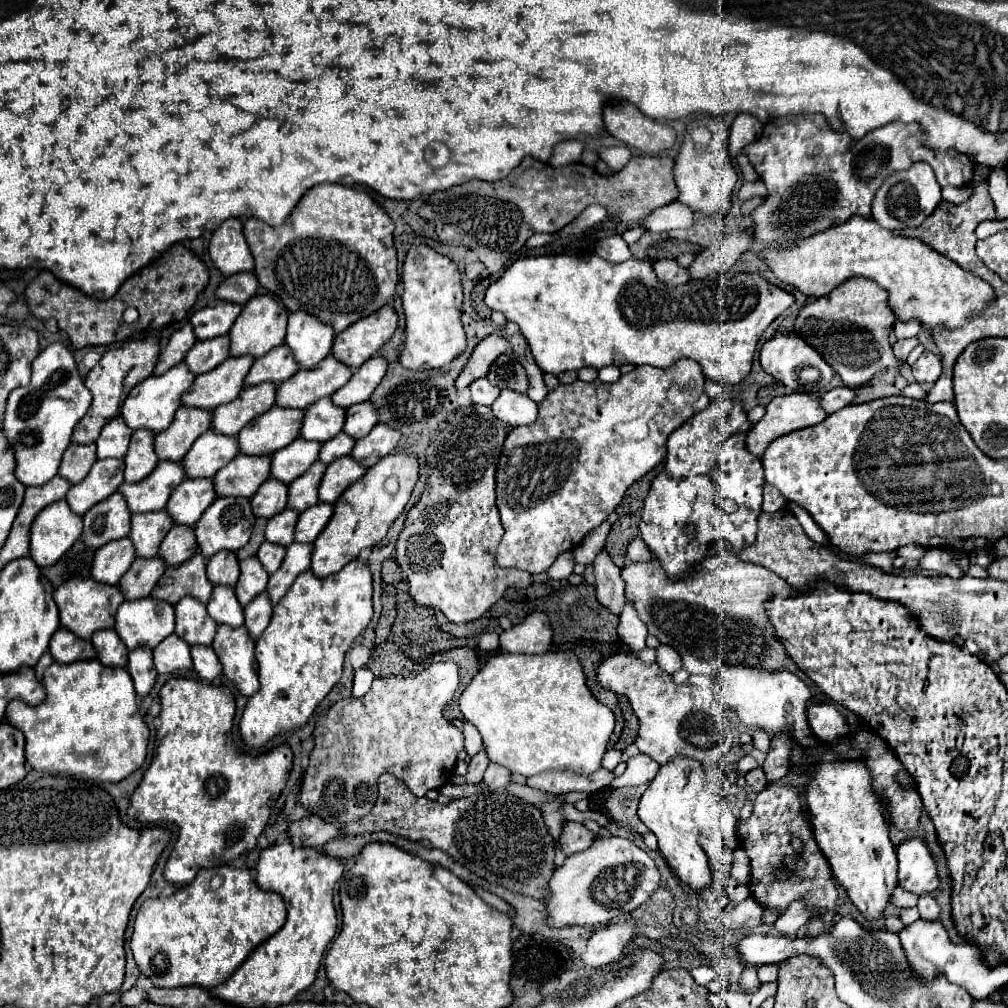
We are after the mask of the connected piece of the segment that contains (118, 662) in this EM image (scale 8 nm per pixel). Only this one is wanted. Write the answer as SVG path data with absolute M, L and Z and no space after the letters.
M104 629L104 631L96 631L92 635L92 643L96 647L98 659L108 665L108 667L124 667L128 661L128 649L122 643L122 639L118 637L118 633L114 633L114 629Z

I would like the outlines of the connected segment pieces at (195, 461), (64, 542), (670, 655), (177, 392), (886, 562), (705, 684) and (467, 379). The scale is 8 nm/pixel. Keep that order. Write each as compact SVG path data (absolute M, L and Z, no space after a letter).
M204 433L200 441L192 445L188 457L184 457L182 465L188 477L208 477L212 479L224 465L228 465L236 455L238 437L224 437L220 433Z
M56 501L38 513L38 519L32 523L32 541L30 541L30 557L36 561L38 567L54 565L82 535L82 517L72 513L68 503Z
M660 645L656 649L658 657L656 657L656 663L666 671L666 673L676 673L680 667L682 667L682 661L680 661L680 655L676 649L668 647L668 645Z
M180 363L166 371L164 375L152 375L138 383L132 393L126 397L122 405L122 417L126 419L128 427L132 429L152 429L160 433L162 429L168 429L168 425L174 421L176 409L182 405L182 393L188 391L188 387L194 383L196 375L188 369L186 363Z
M890 551L890 553L872 553L872 557L862 557L866 563L870 563L870 565L878 565L880 569L884 569L884 571L892 571L892 561L896 559L896 551Z
M691 675L685 683L698 685L698 689L700 689L700 693L702 693L704 699L716 699L714 697L714 677Z
M488 335L472 353L468 359L468 365L464 367L464 373L456 379L456 389L468 387L472 381L486 377L490 371L490 365L500 357L500 355L514 355L510 343L502 335Z

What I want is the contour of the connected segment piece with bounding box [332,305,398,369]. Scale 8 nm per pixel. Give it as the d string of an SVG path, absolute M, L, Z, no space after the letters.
M384 305L380 311L362 317L360 321L352 323L344 333L336 335L332 355L356 369L394 335L396 327L396 311L390 305Z

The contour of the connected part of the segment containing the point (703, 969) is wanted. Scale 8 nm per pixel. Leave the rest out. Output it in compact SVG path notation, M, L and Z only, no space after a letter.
M701 965L696 967L696 969L692 969L692 977L694 977L694 981L698 985L706 987L709 982L718 977L718 971L710 966Z

